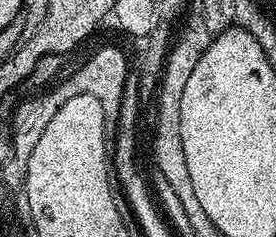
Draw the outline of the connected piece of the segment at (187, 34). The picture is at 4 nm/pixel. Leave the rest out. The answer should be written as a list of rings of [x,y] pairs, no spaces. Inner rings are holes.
[[[200,17],[187,19],[183,22],[184,30],[171,42],[168,57],[164,60],[164,71],[160,75],[158,90],[160,89],[160,102],[156,105],[156,130],[152,133],[152,161],[160,172],[162,180],[168,184],[173,198],[194,193],[194,183],[190,180],[190,170],[186,167],[186,155],[182,151],[182,91],[186,91],[186,83],[198,61],[210,47],[208,33],[203,28]]]

